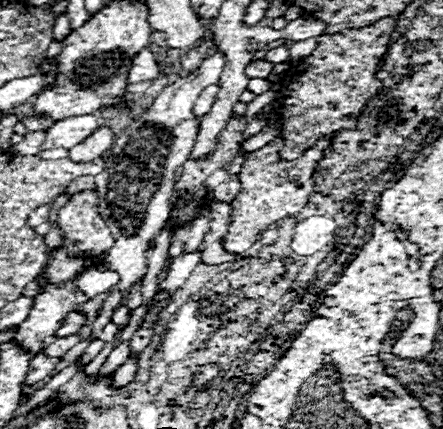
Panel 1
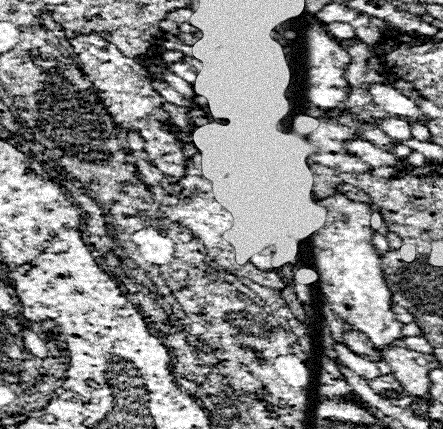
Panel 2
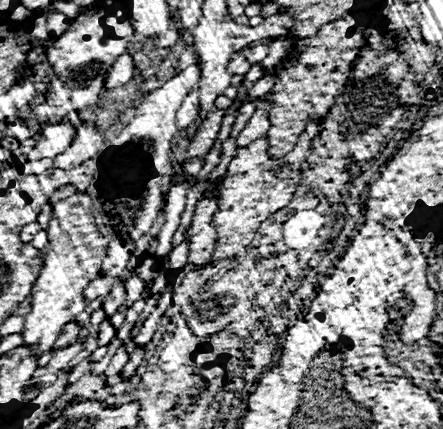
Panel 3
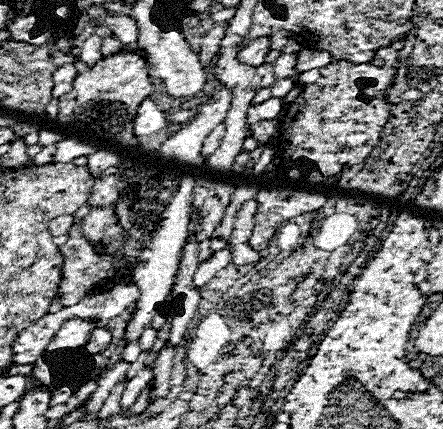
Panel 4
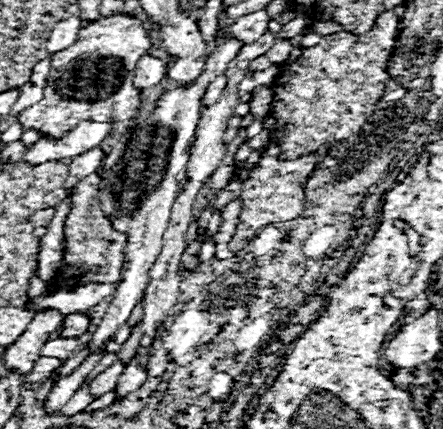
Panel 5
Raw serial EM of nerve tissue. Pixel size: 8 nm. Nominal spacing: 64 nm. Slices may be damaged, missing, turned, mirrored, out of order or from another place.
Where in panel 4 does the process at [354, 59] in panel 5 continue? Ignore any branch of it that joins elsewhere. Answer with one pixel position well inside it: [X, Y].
[332, 127]

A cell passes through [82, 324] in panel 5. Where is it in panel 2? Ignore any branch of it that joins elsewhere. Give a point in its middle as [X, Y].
[354, 341]

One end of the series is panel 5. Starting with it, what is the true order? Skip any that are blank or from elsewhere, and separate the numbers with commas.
5, 4, 1, 3, 2

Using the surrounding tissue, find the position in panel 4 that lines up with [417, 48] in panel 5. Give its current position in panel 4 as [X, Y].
[419, 76]

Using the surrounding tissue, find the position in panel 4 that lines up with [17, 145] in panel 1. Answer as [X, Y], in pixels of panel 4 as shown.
[34, 154]

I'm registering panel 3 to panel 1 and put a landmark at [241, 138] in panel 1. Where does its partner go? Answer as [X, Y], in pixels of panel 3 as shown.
[227, 139]

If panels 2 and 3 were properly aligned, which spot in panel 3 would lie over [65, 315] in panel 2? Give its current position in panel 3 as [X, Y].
[384, 293]

